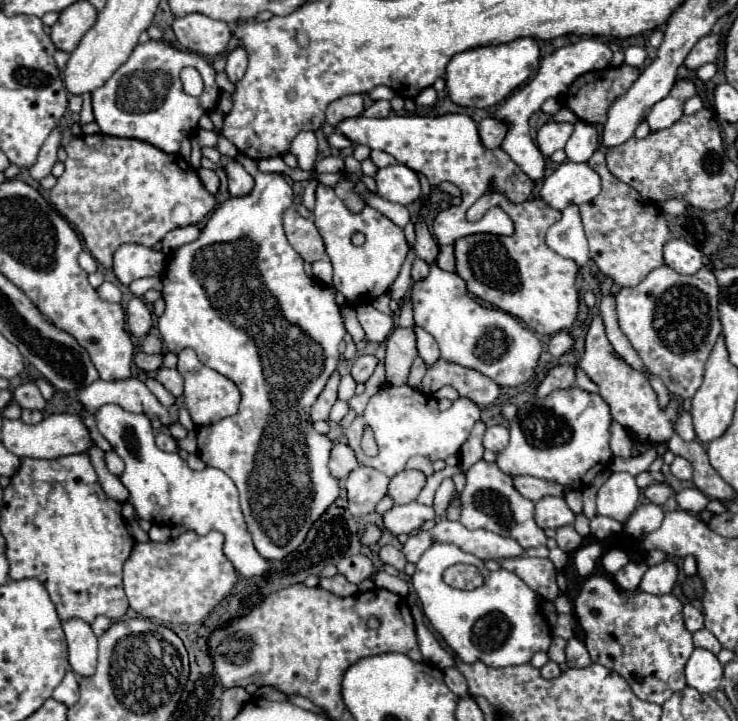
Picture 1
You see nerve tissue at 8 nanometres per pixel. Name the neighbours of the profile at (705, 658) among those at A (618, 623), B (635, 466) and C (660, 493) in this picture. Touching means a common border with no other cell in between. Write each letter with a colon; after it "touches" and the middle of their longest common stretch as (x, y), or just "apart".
A: touches (685, 665)
B: apart
C: apart

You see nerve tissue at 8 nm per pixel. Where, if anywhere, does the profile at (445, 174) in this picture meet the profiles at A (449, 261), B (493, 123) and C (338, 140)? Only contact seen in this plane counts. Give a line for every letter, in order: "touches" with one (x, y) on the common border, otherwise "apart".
A: touches (446, 244)
B: touches (483, 142)
C: touches (345, 136)

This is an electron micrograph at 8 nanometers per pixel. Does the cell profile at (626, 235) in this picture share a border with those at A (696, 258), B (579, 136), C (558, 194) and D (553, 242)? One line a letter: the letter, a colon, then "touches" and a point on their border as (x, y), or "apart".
A: touches (662, 250)
B: touches (592, 154)
C: touches (600, 183)
D: touches (584, 232)

